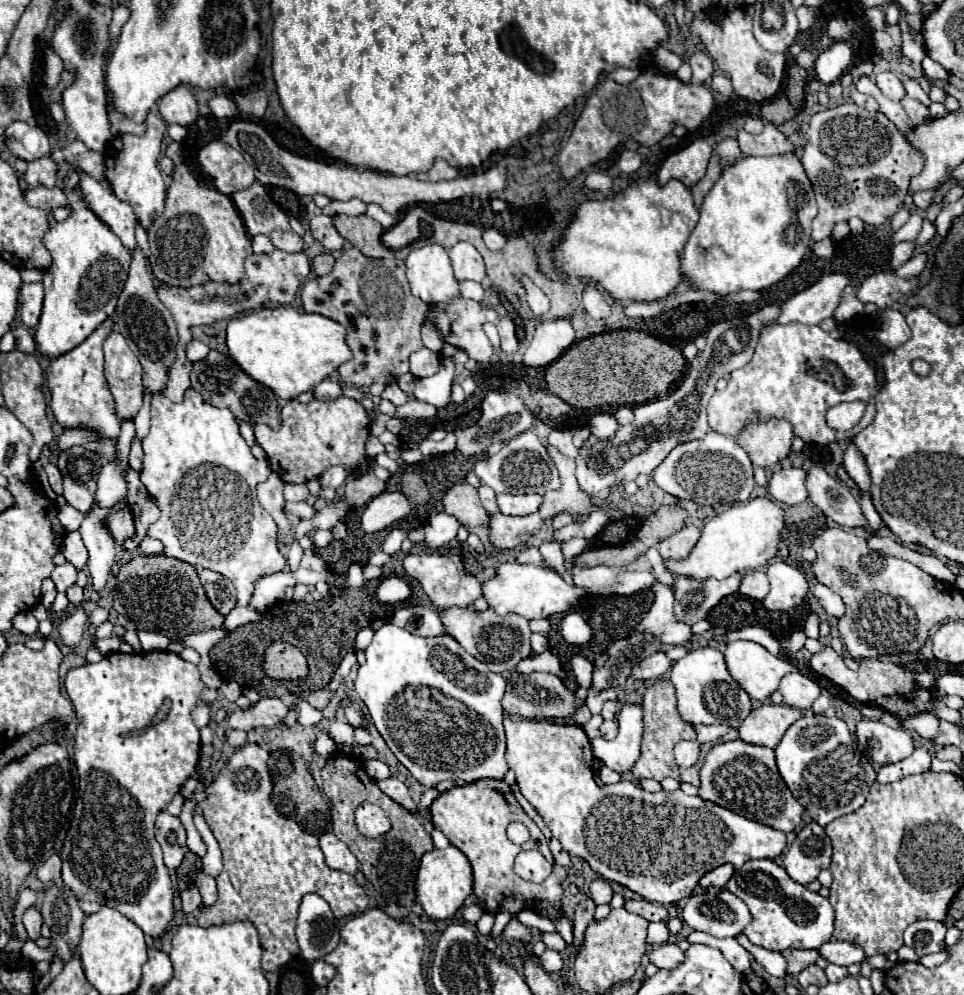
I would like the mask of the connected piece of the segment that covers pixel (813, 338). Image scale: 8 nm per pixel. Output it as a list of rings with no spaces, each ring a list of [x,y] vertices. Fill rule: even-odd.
[[[800,322],[772,324],[760,334],[754,358],[740,370],[730,374],[728,386],[716,392],[708,406],[708,424],[714,432],[728,438],[736,438],[750,422],[766,422],[770,418],[784,418],[794,426],[794,436],[806,444],[828,446],[830,442],[848,442],[860,430],[874,420],[874,398],[878,394],[878,380],[874,366],[864,358],[858,346],[832,338],[820,326],[808,326]],[[810,360],[826,360],[840,368],[844,390],[836,390],[832,382],[824,382],[812,376]],[[860,400],[866,404],[862,420],[848,432],[832,430],[826,424],[826,410],[838,402]]]

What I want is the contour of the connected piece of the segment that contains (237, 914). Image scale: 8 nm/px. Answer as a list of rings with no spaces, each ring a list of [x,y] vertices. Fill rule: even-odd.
[[[246,742],[236,750],[218,778],[210,784],[204,802],[204,818],[224,856],[224,872],[216,878],[218,902],[204,908],[198,926],[210,928],[248,920],[256,926],[262,946],[262,970],[272,972],[286,966],[298,954],[294,936],[298,906],[304,894],[314,892],[328,900],[336,918],[366,910],[368,896],[352,874],[326,866],[318,838],[306,834],[294,820],[280,816],[270,800],[272,780],[268,772],[268,750]]]

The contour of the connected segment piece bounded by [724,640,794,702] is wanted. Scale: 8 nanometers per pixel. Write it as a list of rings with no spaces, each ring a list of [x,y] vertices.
[[[736,640],[726,644],[724,658],[730,676],[754,700],[766,700],[780,684],[780,680],[794,670],[794,666],[778,656],[772,656],[756,642]]]

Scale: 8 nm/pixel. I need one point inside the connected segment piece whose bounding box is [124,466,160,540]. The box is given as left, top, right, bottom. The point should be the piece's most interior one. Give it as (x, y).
(146, 510)

